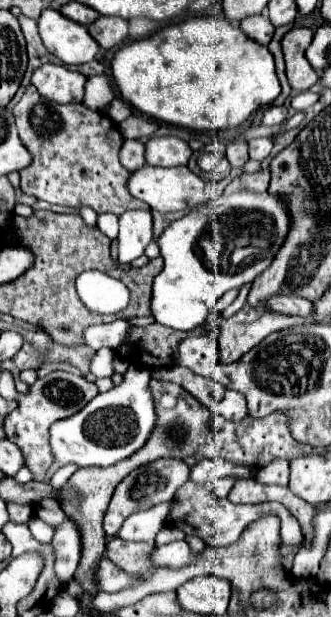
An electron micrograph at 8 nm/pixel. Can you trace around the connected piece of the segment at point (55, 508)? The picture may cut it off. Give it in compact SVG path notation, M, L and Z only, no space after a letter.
M43 499L41 503L37 503L35 513L39 519L43 519L45 523L49 523L51 527L59 527L65 519L65 513L61 509L61 505L55 499Z

